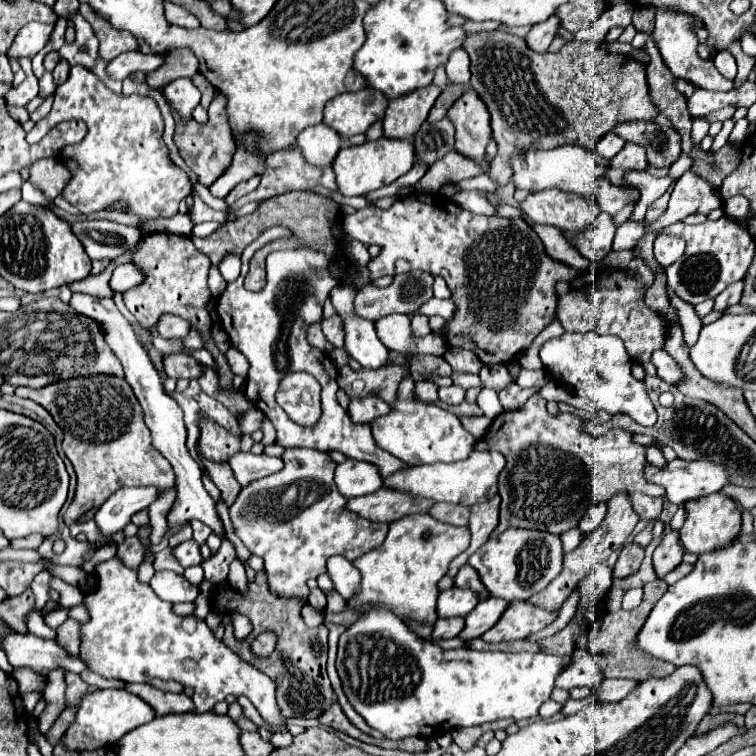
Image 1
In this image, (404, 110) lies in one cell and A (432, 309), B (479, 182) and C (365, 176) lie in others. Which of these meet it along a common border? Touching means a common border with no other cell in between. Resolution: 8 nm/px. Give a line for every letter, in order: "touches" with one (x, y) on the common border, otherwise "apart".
A: apart
B: apart
C: touches (398, 138)

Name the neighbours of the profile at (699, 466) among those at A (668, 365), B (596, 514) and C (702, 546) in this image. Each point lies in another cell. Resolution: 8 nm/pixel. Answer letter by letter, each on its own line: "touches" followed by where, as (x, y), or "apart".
A: apart
B: apart
C: touches (701, 496)

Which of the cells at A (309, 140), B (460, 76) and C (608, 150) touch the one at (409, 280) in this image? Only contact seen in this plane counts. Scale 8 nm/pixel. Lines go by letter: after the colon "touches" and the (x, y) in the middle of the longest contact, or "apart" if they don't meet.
A: apart
B: apart
C: apart

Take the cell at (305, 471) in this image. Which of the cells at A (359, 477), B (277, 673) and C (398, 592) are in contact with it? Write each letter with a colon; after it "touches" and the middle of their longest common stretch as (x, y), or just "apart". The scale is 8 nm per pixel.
A: touches (337, 486)
B: touches (279, 594)
C: touches (374, 547)

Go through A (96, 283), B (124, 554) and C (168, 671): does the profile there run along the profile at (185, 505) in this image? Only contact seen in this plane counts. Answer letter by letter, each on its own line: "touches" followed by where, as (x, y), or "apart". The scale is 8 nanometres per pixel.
A: touches (93, 295)
B: apart
C: apart

